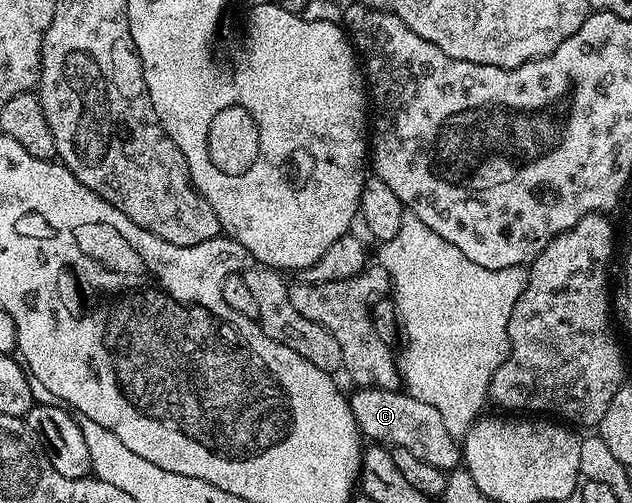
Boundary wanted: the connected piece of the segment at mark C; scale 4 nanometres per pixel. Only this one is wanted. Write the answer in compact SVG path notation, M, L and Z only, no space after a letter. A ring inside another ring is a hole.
M357 388L355 392L350 397L352 414L361 434L369 442L411 451L417 459L422 459L422 463L430 463L435 469L451 471L461 464L462 449L457 438L446 431L442 415L438 415L430 403L422 403L422 399L414 399L400 389Z

